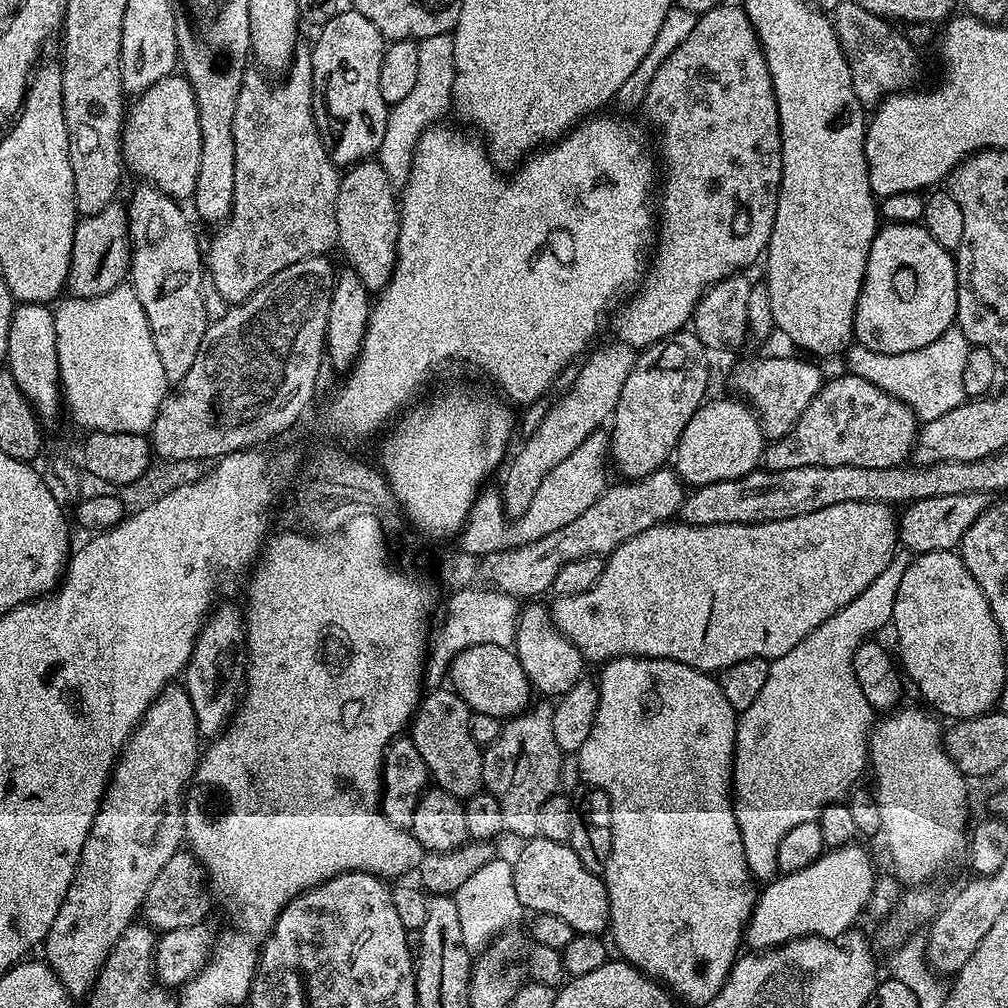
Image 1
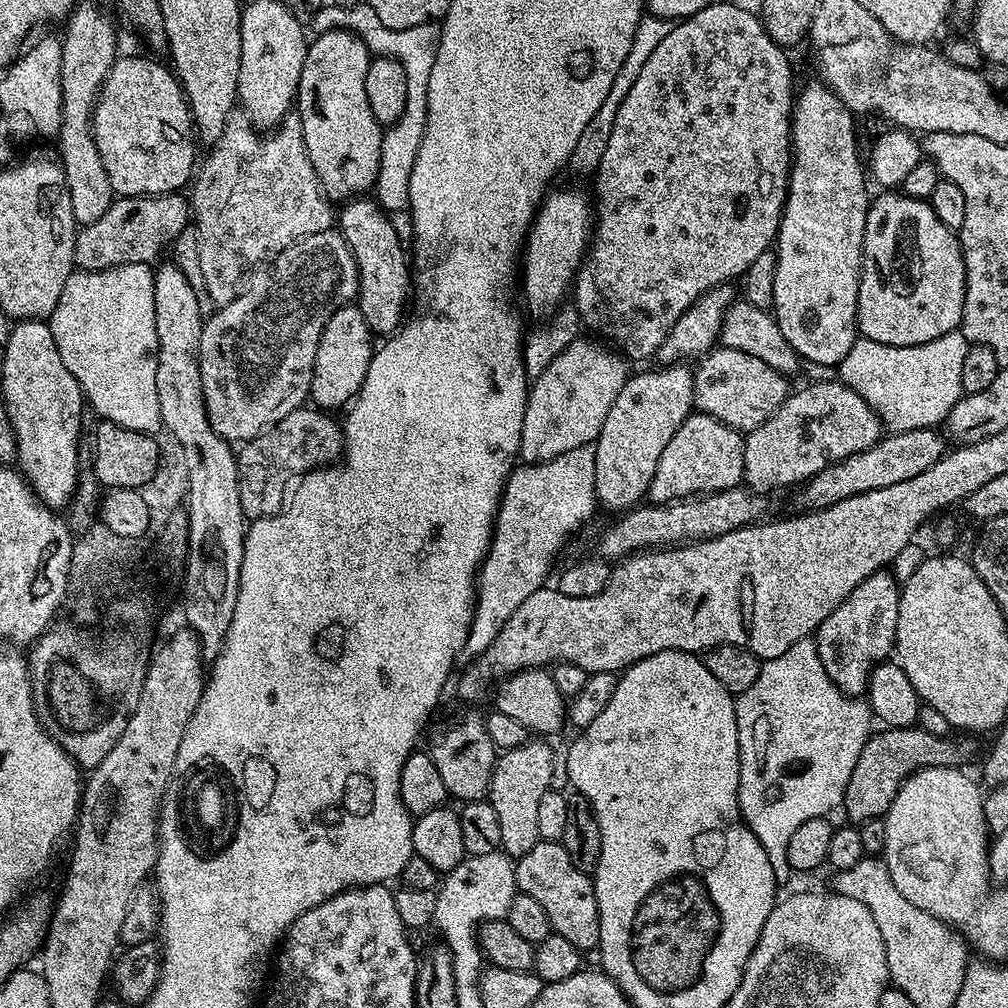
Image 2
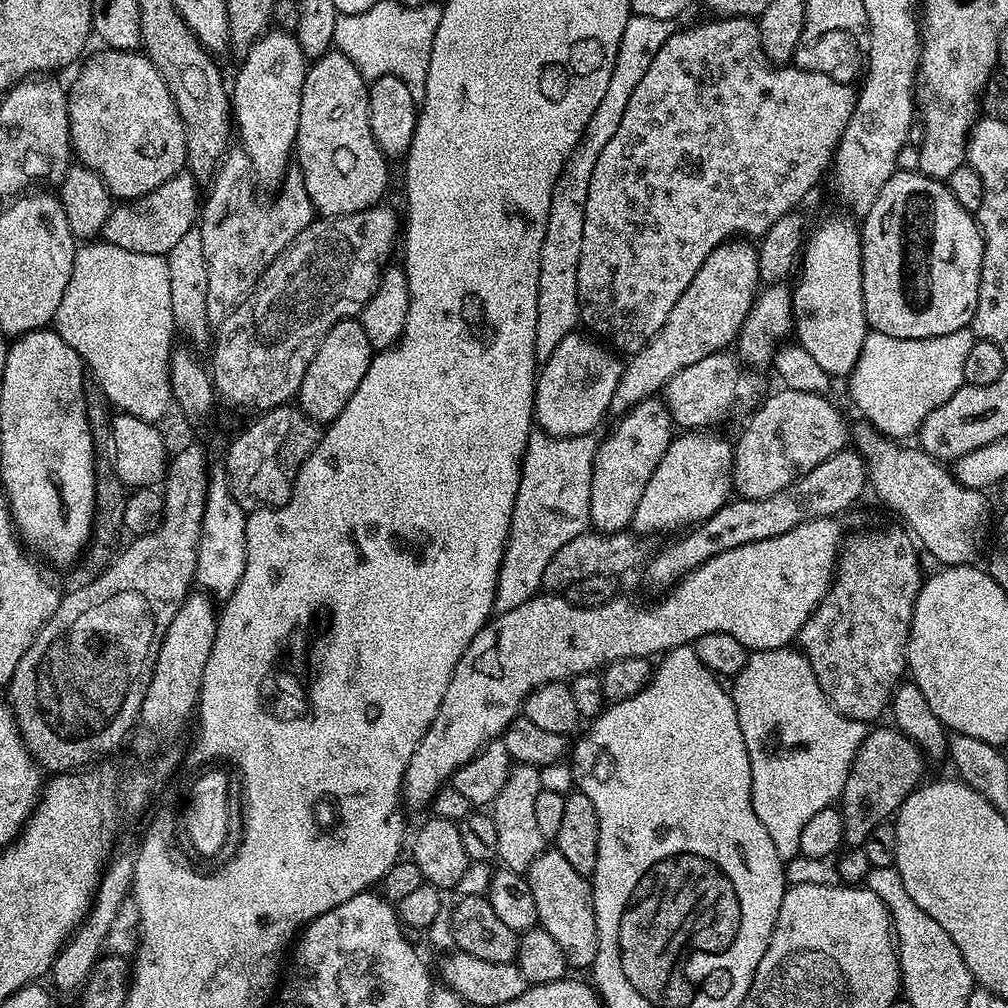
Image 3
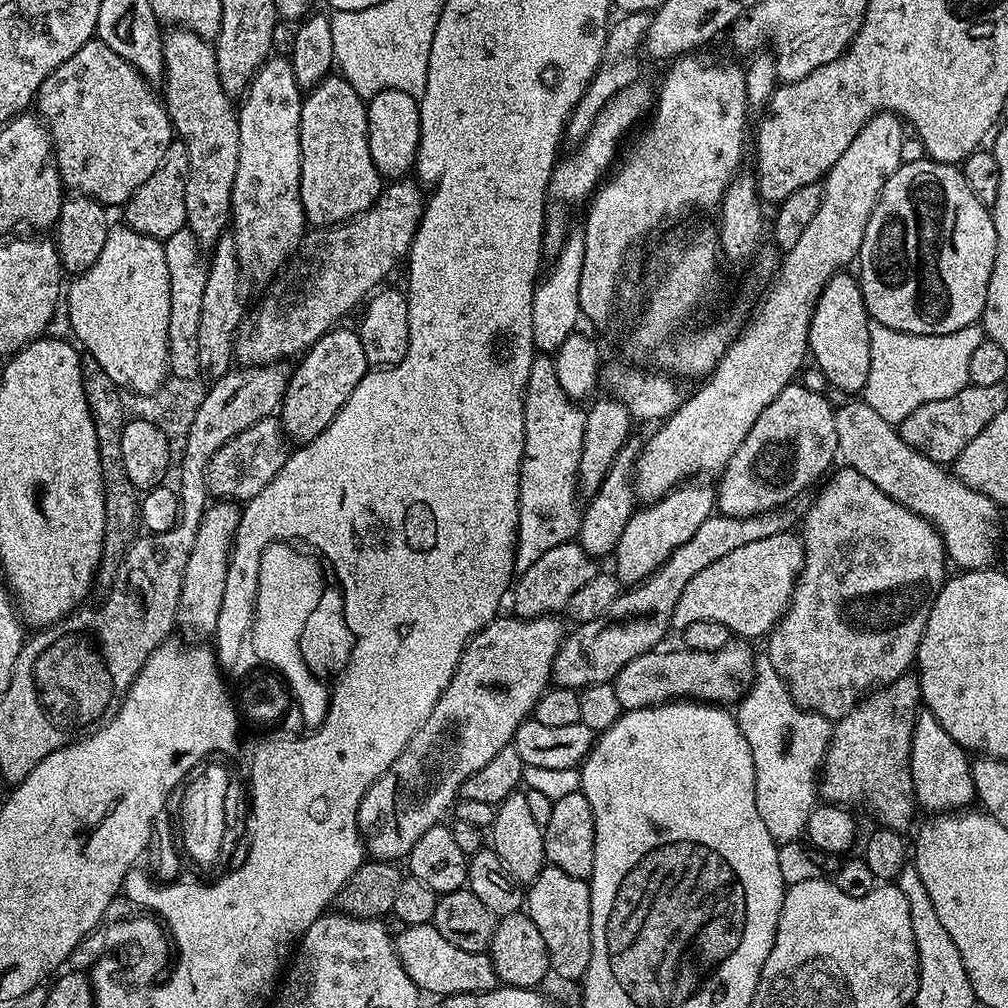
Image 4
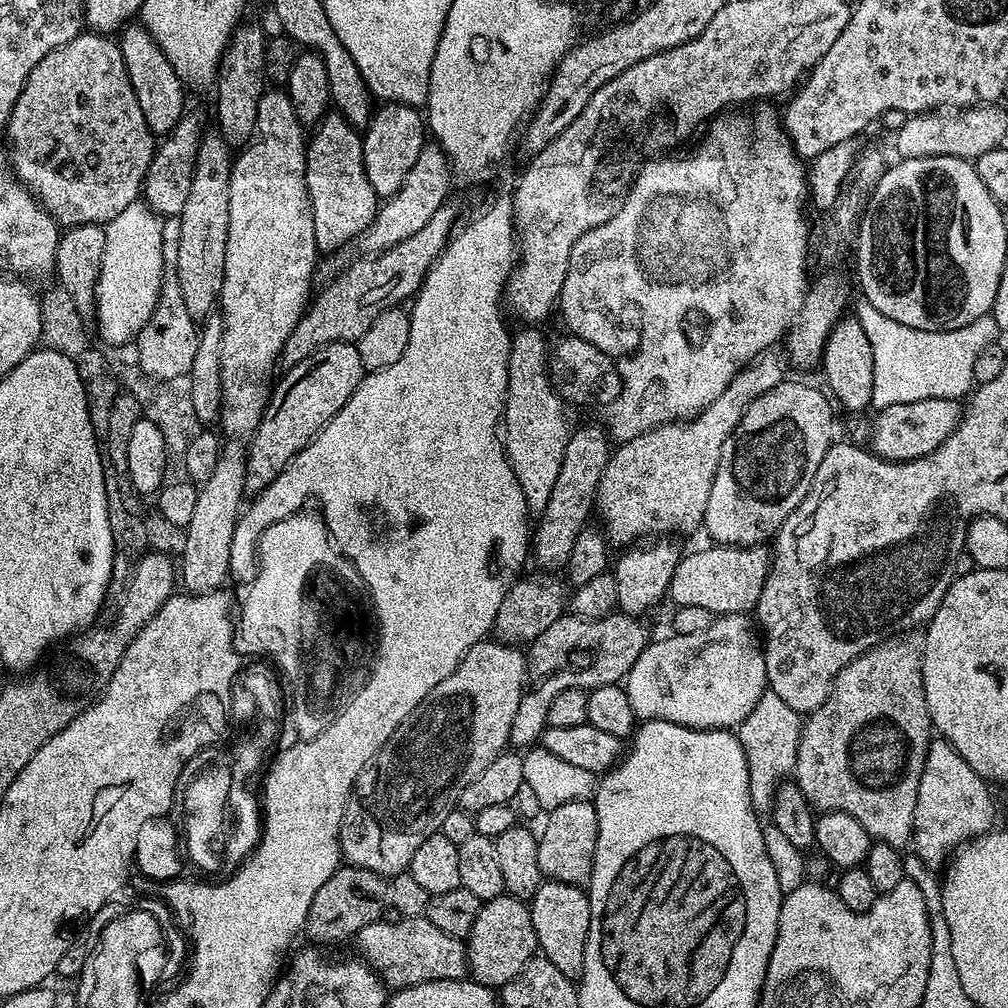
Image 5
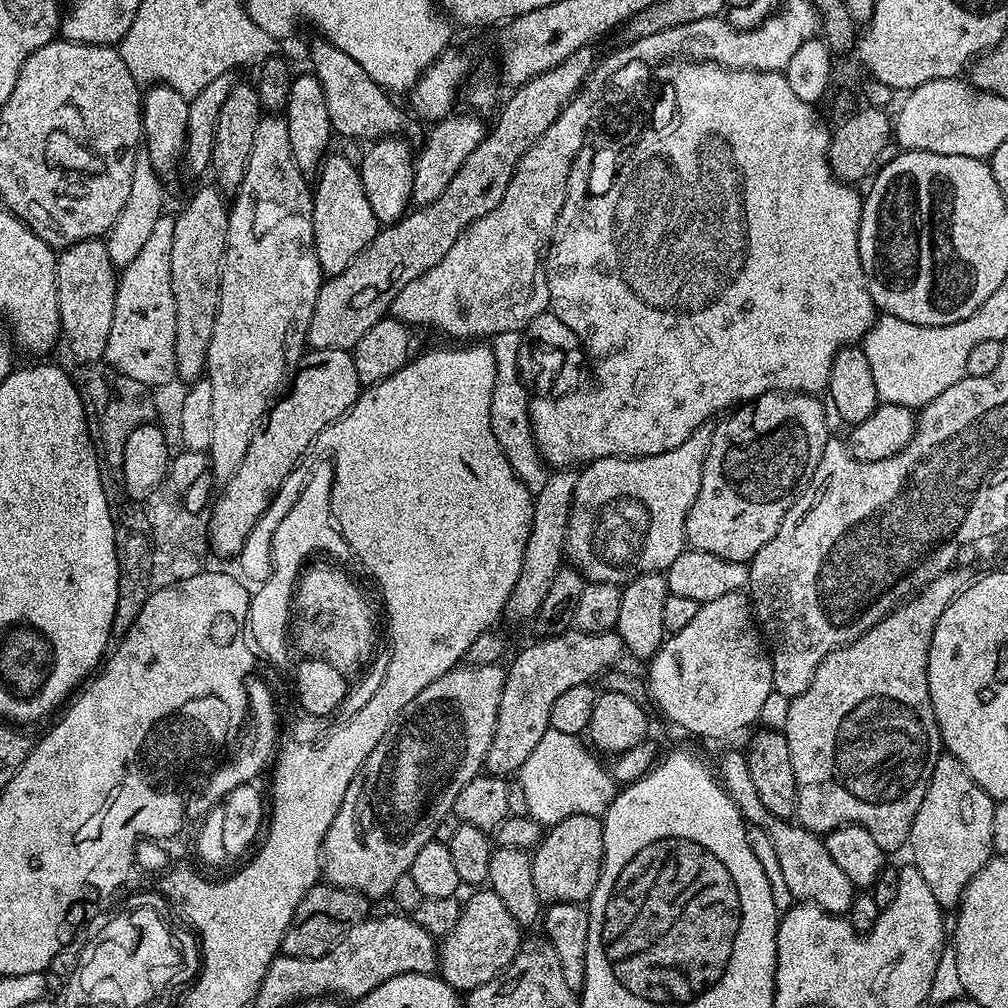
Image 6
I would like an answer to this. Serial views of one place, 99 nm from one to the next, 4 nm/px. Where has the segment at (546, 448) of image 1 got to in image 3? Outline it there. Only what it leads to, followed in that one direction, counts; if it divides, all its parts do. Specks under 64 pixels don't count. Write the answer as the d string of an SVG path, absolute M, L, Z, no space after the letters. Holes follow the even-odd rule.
M575 332L567 335L561 345L554 350L554 354L543 363L537 375L533 408L535 423L541 431L547 432L549 436L558 437L589 435L596 430L594 428L602 418L607 417L610 400L621 380L624 364L615 353L611 351L608 353L605 349L607 350L607 347L601 341L585 333Z

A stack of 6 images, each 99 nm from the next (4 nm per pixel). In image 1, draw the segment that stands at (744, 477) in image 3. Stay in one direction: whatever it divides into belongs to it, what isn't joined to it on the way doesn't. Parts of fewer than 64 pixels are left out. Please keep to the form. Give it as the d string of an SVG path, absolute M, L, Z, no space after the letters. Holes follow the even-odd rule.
M843 374L837 380L829 379L820 393L802 410L798 422L780 440L771 441L765 447L762 461L765 469L777 472L798 466L862 466L863 468L898 468L911 457L916 447L918 421L916 415L898 398L886 394L874 382Z

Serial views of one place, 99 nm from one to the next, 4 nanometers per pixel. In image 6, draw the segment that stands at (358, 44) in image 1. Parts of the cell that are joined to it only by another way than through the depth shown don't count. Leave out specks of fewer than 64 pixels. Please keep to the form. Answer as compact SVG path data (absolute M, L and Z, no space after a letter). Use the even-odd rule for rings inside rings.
M325 155L312 188L312 225L314 226L314 250L318 254L318 266L325 277L337 276L370 246L370 242L380 231L382 225L374 218L374 210L366 199L366 190L362 190L362 178L359 167L348 156Z

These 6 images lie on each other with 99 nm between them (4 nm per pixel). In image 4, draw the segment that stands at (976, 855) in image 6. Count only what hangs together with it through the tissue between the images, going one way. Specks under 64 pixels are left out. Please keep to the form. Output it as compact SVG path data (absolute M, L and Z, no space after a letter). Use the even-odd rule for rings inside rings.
M927 710L917 712L915 720L912 721L912 745L910 746L910 770L912 771L912 789L916 795L917 805L924 808L928 814L951 814L957 810L964 810L977 799L974 788L974 779L971 778L970 756L966 749L946 730L942 730L942 722L934 718L934 714Z

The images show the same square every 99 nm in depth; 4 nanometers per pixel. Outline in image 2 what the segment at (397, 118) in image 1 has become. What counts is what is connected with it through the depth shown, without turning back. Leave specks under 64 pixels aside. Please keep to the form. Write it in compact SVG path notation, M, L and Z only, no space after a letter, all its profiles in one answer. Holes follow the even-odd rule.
M360 2L353 8L339 8L336 4L328 4L320 8L311 17L317 33L329 32L332 28L342 28L357 33L368 46L369 53L376 56L389 56L400 60L406 70L406 110L402 110L402 118L398 118L384 132L382 150L378 162L378 178L374 189L374 199L385 212L397 214L405 211L410 202L410 174L414 171L414 160L418 158L419 147L422 146L423 135L426 134L428 122L428 91L430 76L434 71L435 59L438 58L440 46L440 24L419 24L406 30L390 30L382 26L378 14L367 2Z

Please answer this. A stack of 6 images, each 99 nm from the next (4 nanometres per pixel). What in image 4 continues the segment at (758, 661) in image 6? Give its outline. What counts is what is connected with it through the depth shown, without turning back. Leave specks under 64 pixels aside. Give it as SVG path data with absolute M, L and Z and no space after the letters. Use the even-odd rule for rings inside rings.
M730 642L717 652L660 652L653 650L626 662L615 678L616 693L621 709L652 708L673 700L691 698L697 702L731 705L744 695L754 675L754 655L747 643Z

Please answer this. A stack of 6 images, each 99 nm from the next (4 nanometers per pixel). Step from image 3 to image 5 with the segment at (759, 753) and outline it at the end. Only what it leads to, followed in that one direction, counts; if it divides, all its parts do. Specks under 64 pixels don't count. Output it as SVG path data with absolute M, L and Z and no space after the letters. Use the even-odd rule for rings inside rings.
M771 690L765 691L758 706L754 706L754 710L750 710L748 717L738 725L740 745L746 754L750 802L757 813L771 813L778 785L787 777L784 776L787 772L789 775L795 769L801 727L801 713L790 710L790 706L786 706L786 702Z

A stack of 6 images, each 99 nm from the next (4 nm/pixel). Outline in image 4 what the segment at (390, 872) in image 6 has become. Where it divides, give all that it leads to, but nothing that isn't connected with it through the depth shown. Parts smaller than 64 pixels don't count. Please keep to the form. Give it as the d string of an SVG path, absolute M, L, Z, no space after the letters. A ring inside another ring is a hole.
M515 614L504 615L497 615L496 619L491 620L483 630L476 633L469 640L466 647L464 647L462 658L454 670L454 678L450 678L450 686L446 686L446 690L442 690L442 694L438 698L434 710L430 710L426 722L422 722L422 726L418 726L414 738L410 738L410 742L406 742L406 750L402 750L402 754L398 754L398 758L394 758L390 770L386 770L386 774L382 774L366 790L366 794L362 798L360 809L356 815L356 821L360 824L360 835L366 845L367 855L372 860L387 860L389 862L403 861L407 857L408 851L414 846L414 842L418 842L418 838L422 838L422 834L426 834L426 830L430 830L434 825L441 823L445 819L444 815L447 812L449 815L450 809L455 805L460 796L462 782L466 782L466 778L470 778L470 774L478 774L478 770L482 770L482 766L486 766L486 762L490 762L490 758L494 758L494 754L498 754L498 750L502 750L507 744L512 742L520 723L533 715L536 703L540 701L540 696L549 687L550 681L552 680L552 663L558 654L560 643L565 638L566 628L563 628L556 621L559 619L555 615L539 616L533 620L522 620Z

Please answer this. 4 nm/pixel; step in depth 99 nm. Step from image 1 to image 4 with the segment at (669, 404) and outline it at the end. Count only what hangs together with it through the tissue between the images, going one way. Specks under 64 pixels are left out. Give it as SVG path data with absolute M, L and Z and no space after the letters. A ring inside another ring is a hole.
M629 442L623 450L614 458L614 466L606 474L602 486L591 493L589 504L585 503L580 518L580 531L578 543L586 550L586 554L603 558L611 557L618 546L618 538L622 538L622 530L626 530L626 522L630 522L633 512L638 507L638 497L634 487L634 473L636 471L637 445Z

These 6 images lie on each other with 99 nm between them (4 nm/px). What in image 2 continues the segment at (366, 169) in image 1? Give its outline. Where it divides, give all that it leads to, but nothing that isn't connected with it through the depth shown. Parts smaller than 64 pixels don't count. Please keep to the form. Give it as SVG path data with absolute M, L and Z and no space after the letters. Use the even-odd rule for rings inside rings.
M353 198L338 212L338 230L346 238L360 269L358 306L366 326L373 334L392 334L405 323L404 307L408 304L408 291L414 288L414 276L408 273L408 256L404 244L392 225L393 217L385 212L375 199Z

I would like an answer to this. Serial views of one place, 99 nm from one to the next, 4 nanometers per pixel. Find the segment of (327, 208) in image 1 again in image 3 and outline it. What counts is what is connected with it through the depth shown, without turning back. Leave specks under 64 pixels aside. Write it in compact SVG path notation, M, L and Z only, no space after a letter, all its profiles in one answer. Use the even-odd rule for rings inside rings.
M232 146L224 154L224 159L219 161L216 166L216 171L212 173L210 177L210 183L207 185L206 191L202 196L202 203L198 213L198 227L202 234L202 258L206 258L206 314L208 315L209 325L219 326L226 317L229 316L236 309L245 298L250 295L252 288L260 280L262 273L271 266L274 262L274 258L278 258L278 254L282 254L284 248L288 248L294 242L294 238L298 238L298 234L302 234L302 230L306 230L306 226L310 226L314 219L314 209L310 202L310 194L306 194L306 186L304 185L304 179L299 170L292 170L285 175L282 183L279 185L276 200L259 200L256 197L256 192L252 189L254 185L254 173L252 170L252 163L246 153L244 153L243 147Z

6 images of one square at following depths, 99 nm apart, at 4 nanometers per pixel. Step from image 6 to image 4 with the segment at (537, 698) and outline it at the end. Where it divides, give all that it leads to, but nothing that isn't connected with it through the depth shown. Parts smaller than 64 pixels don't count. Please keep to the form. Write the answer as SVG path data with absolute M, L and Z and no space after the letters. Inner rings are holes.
M785 506L771 508L760 516L708 516L690 542L682 542L682 546L678 546L654 574L621 595L618 601L619 607L624 607L621 616L591 620L580 624L577 632L569 631L565 635L552 663L552 680L561 688L577 690L591 684L613 683L626 662L634 662L634 658L653 651L659 645L656 643L670 632L674 606L678 606L678 598L682 598L682 590L686 590L686 582L690 582L694 574L702 574L706 566L726 558L730 550L739 550L750 542L762 542L762 538L774 538L774 534L792 532L798 524L798 516L792 510Z

